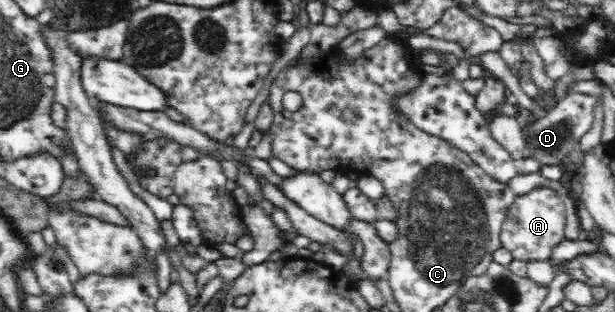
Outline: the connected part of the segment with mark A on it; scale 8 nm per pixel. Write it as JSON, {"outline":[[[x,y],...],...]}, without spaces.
{"outline":[[[546,186],[532,189],[526,195],[515,197],[514,203],[510,206],[500,231],[502,247],[508,249],[516,260],[549,261],[554,247],[565,237],[565,219],[564,202],[554,189]]]}

